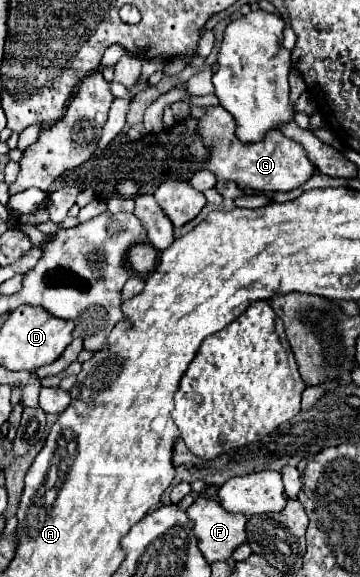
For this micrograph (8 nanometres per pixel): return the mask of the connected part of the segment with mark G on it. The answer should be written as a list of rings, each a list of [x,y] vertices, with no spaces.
[[[222,106],[206,108],[206,114],[200,118],[198,126],[200,136],[210,148],[210,160],[206,162],[206,168],[216,174],[216,178],[232,180],[238,186],[246,186],[260,192],[290,192],[308,182],[308,178],[316,170],[316,166],[308,160],[306,150],[298,142],[286,138],[280,130],[268,132],[262,142],[242,144],[234,134],[234,118],[226,114]]]

